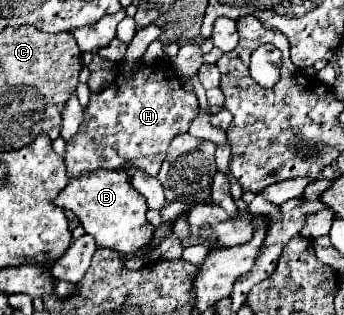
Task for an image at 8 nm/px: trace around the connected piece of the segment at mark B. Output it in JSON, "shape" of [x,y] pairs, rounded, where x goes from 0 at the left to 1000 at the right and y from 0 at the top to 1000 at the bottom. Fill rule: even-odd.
{"shape":[[[285,540],[209,565],[203,584],[157,629],[157,648],[209,667],[250,743],[279,756],[285,787],[326,787],[355,806],[390,806],[395,794],[436,775],[448,749],[448,717],[424,698],[424,635],[384,597],[372,552],[355,540]]]}

